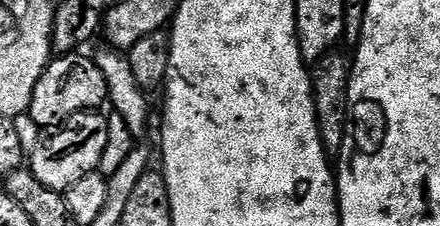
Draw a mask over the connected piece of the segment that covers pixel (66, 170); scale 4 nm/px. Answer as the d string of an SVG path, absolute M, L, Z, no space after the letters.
M97 110L81 111L65 119L63 123L57 123L54 127L45 128L39 134L36 149L29 152L28 155L28 170L35 175L41 185L50 190L65 193L69 187L76 185L76 181L88 177L88 173L97 171L100 165L100 157L104 157L104 144L108 142L108 118L105 114L98 114L102 113Z

